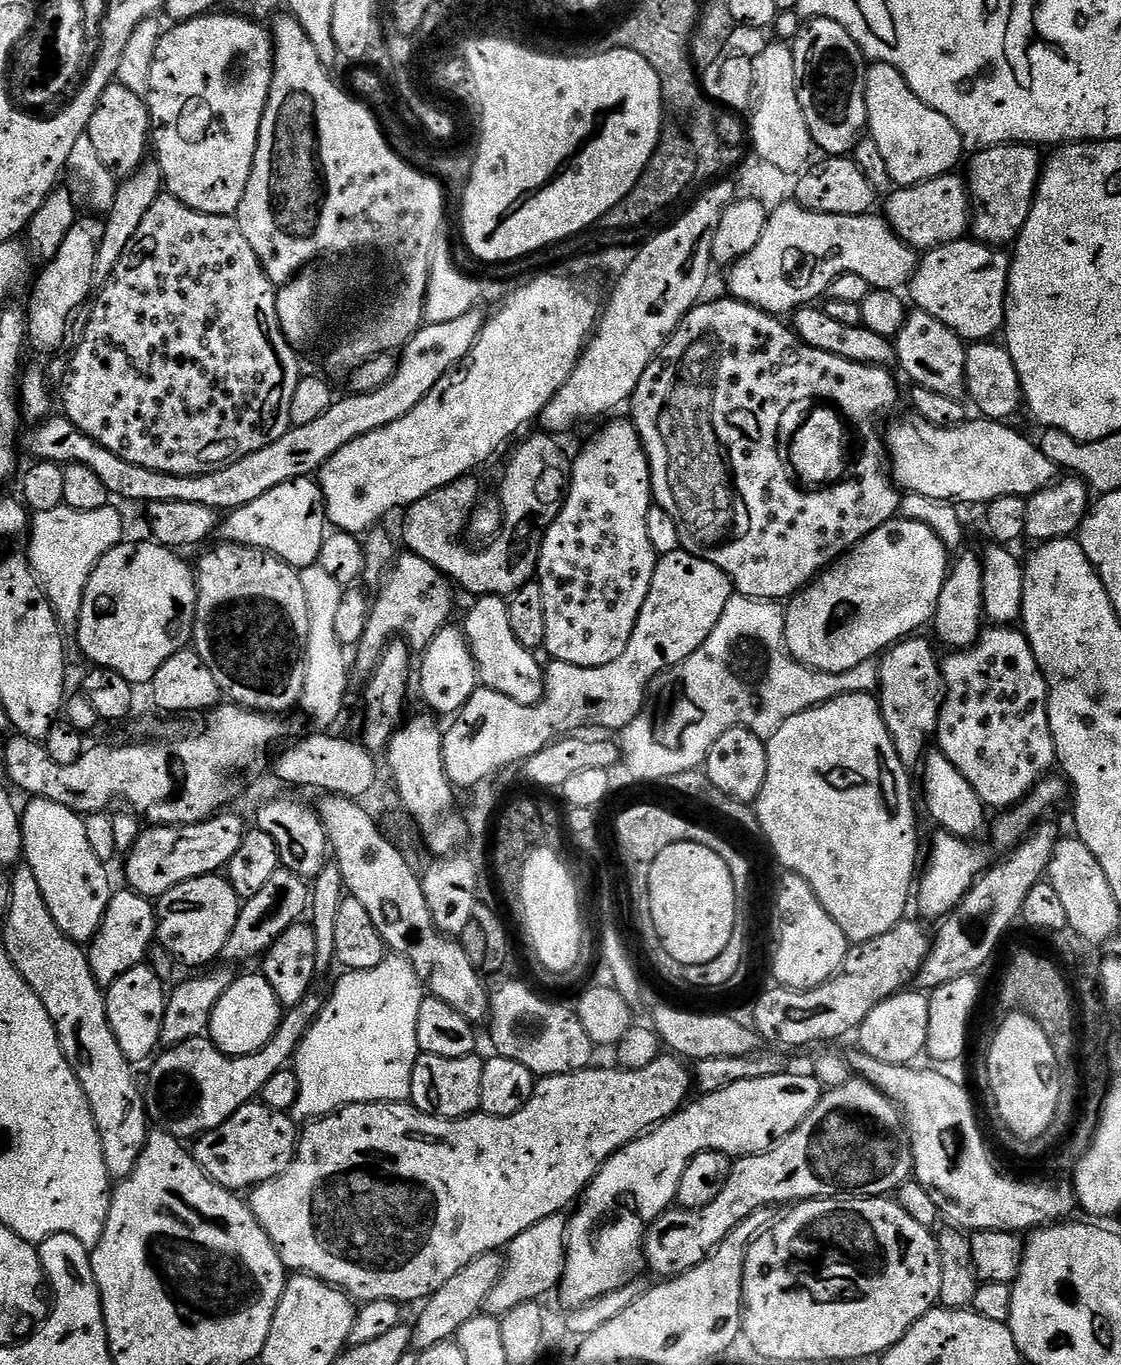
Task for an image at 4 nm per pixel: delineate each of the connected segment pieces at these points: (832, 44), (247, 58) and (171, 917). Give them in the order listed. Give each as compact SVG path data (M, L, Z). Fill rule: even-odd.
M825 16L807 21L790 47L794 54L798 102L813 145L829 157L847 157L860 143L868 126L864 53L838 22Z
M209 14L206 16L196 16L193 20L186 20L177 23L172 26L172 29L165 31L160 37L157 49L154 52L153 65L150 67L149 74L149 86L146 93L146 103L148 105L148 118L150 121L150 140L154 145L154 156L158 161L162 174L164 175L164 188L173 196L178 198L186 206L190 206L192 211L201 212L202 214L214 214L215 216L231 216L238 210L238 206L242 202L242 194L246 194L246 186L250 182L250 174L252 173L252 167L254 166L254 154L256 153L256 147L260 141L260 127L262 126L262 118L264 117L264 111L266 110L266 102L268 101L268 95L270 94L270 86L272 85L272 38L269 29L265 27L263 23L247 20L244 16L239 14L227 14L228 16L216 16L220 14Z
M223 875L190 878L174 886L165 896L159 897L156 909L156 934L170 955L192 968L200 968L211 960L220 960L230 930L238 922L242 901Z

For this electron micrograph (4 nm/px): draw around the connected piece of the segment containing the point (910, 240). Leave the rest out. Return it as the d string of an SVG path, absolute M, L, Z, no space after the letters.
M949 174L927 180L921 184L914 184L910 188L897 187L883 201L882 215L889 228L910 248L927 250L949 244L955 240L963 240L969 235L972 222L972 199L968 196L968 185L963 175Z

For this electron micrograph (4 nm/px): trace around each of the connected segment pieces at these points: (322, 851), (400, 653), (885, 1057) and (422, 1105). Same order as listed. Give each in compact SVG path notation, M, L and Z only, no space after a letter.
M280 796L257 810L255 827L270 834L270 838L274 838L274 846L278 846L281 865L298 874L303 880L311 881L318 874L322 874L322 870L330 862L327 831L320 820L319 811L313 805L311 808L300 800Z
M397 638L388 641L384 653L376 666L375 672L367 677L368 685L364 688L364 737L362 743L373 754L387 753L388 744L394 734L405 723L404 699L408 696L408 683L414 680L413 649L407 640Z
M905 990L886 998L886 1002L874 1006L874 1010L866 1014L866 1022L862 1022L858 1029L858 1048L859 1051L870 1054L870 1058L878 1058L878 1062L911 1065L915 1061L912 1059L927 1049L929 1030L928 996L919 990Z
M420 1054L413 1068L412 1107L422 1110L431 1116L440 1116L443 1120L460 1120L464 1116L471 1116L480 1112L480 1099L482 1098L482 1070L484 1060L473 1054L462 1058L438 1058Z

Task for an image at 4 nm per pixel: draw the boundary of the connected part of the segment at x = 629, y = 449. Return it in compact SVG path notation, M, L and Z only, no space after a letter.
M609 419L600 437L593 444L588 444L581 450L570 464L570 479L568 481L568 494L564 498L564 505L558 514L558 518L548 527L544 534L544 541L540 547L540 561L536 567L536 576L542 590L542 599L546 605L546 638L543 651L549 652L549 657L558 662L570 662L570 666L582 666L583 668L597 668L614 662L614 658L622 658L622 650L630 646L630 634L634 634L634 626L638 622L638 614L642 610L642 602L646 602L646 594L650 594L650 582L654 578L654 570L658 554L650 542L650 534L646 534L646 514L654 507L652 499L652 471L644 444L640 441L640 435L636 425L631 419Z

